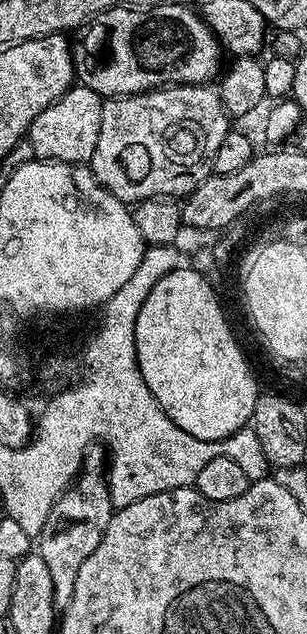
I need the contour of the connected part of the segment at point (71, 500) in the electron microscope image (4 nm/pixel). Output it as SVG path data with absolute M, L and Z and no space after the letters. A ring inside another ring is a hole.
M92 444L83 454L79 473L66 492L54 502L49 518L45 520L45 528L41 528L39 533L37 552L49 568L56 607L65 608L71 603L73 584L77 584L77 572L81 572L81 564L93 556L97 544L101 544L101 536L105 536L105 528L109 528L115 507L106 482L106 467L106 449L102 445Z

